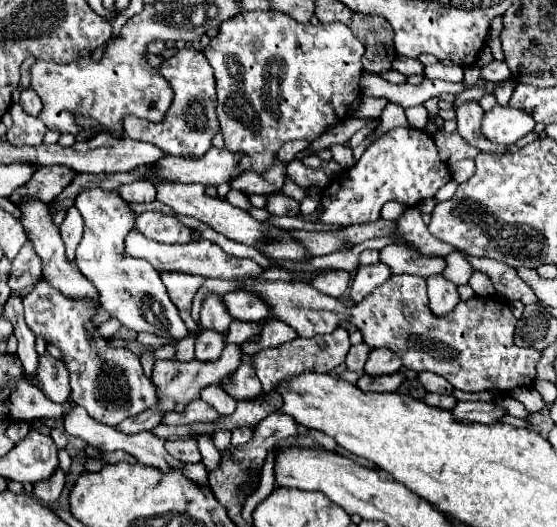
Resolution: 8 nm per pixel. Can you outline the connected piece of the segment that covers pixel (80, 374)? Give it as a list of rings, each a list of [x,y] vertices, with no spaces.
[[[44,279],[24,295],[24,319],[30,331],[62,351],[62,361],[70,373],[70,399],[84,407],[96,421],[118,425],[126,417],[134,417],[156,405],[158,397],[152,381],[142,371],[140,359],[126,347],[110,347],[108,339],[98,333],[98,327],[92,323],[96,313],[96,303],[66,297]]]

